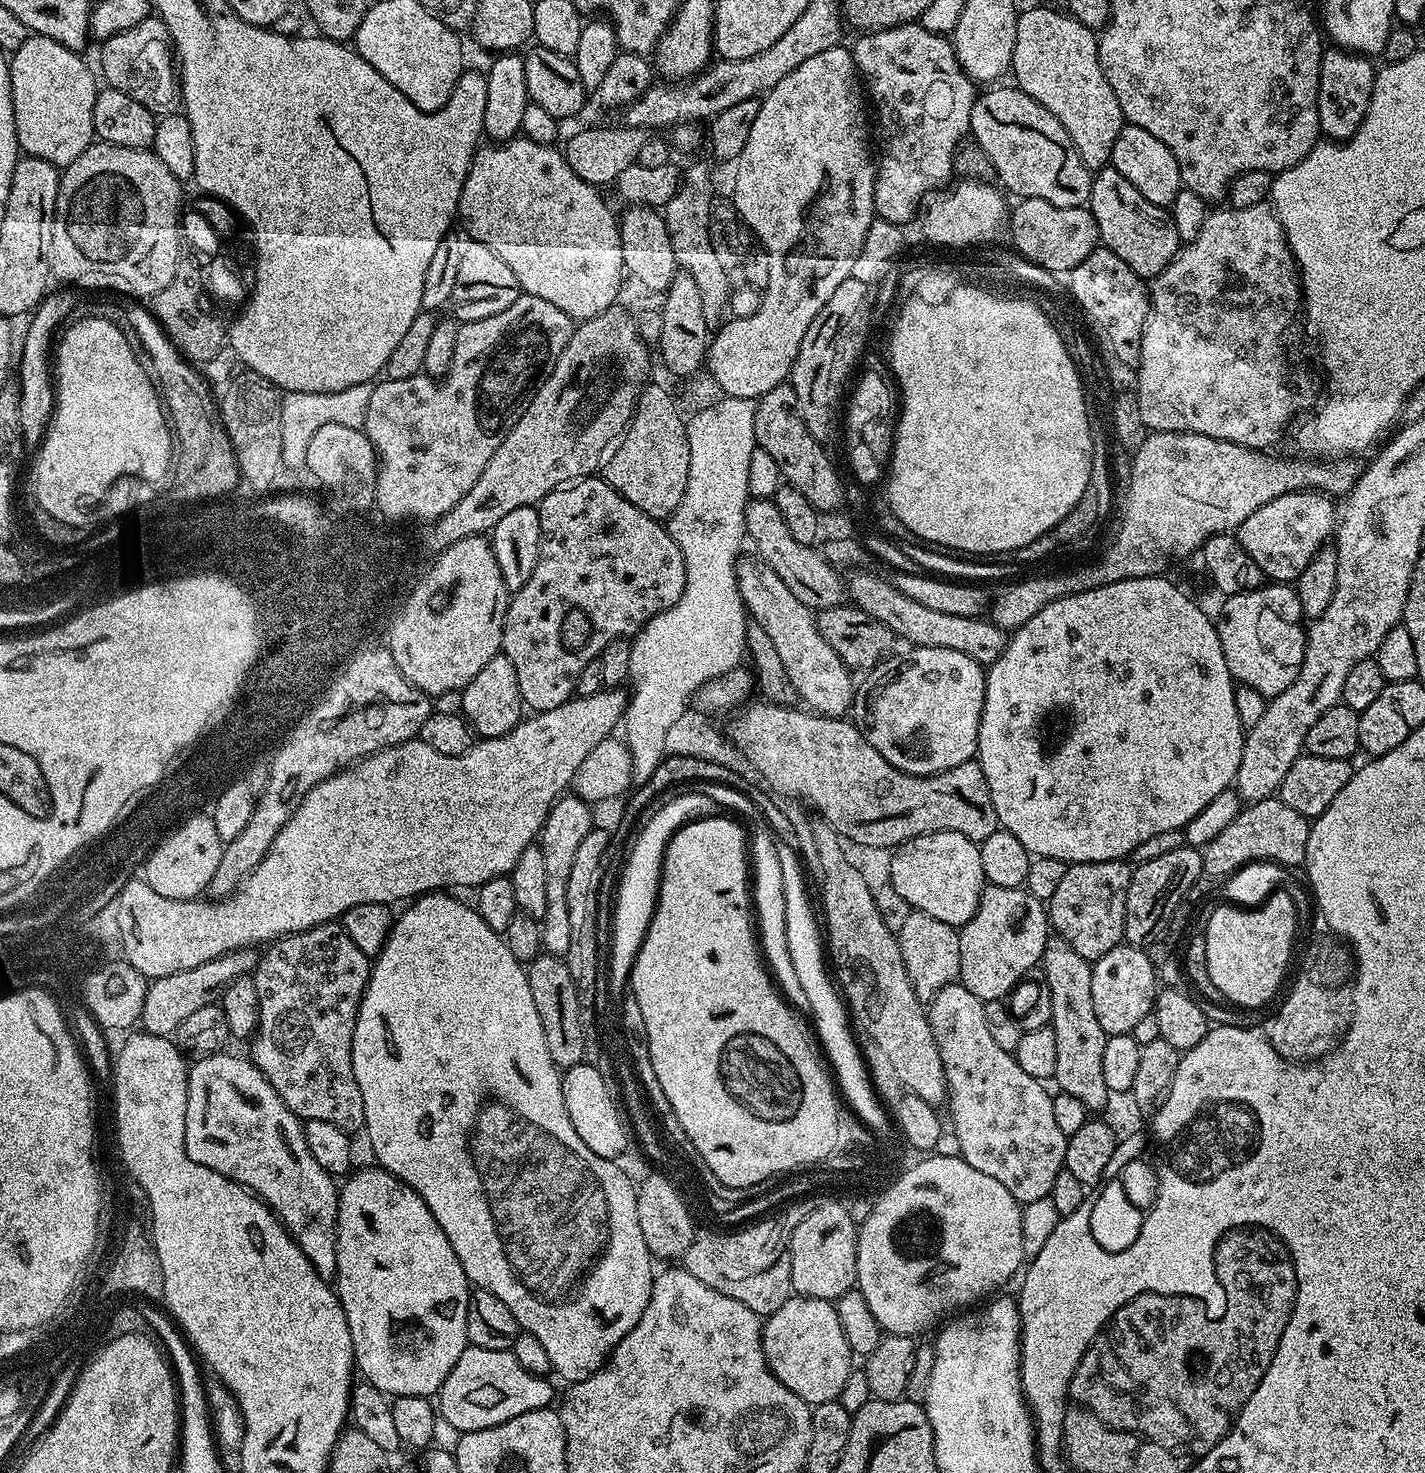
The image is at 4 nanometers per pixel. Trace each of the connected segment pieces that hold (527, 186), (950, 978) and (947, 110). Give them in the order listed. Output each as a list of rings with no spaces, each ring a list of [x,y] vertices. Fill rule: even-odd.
[[[532,151],[536,152],[522,153],[517,164],[504,164],[496,152],[477,155],[464,180],[458,220],[468,224],[467,235],[471,239],[490,246],[514,270],[514,278],[518,278],[527,295],[546,298],[546,302],[554,302],[574,322],[583,322],[613,307],[626,281],[618,216],[608,209],[593,185],[570,170],[563,151]]]
[[[915,910],[907,914],[909,916],[900,924],[900,932],[898,928],[902,962],[917,998],[928,1002],[941,988],[953,983],[960,975],[960,937],[953,925],[938,922],[938,918],[930,918],[930,914]]]
[[[919,22],[899,24],[881,32],[866,32],[859,38],[861,40],[850,48],[852,61],[856,63],[856,71],[874,113],[875,131],[876,128],[880,131],[874,182],[876,216],[904,226],[912,215],[912,219],[917,215],[925,198],[943,189],[951,181],[948,179],[953,179],[952,158],[958,145],[969,135],[970,110],[976,101],[978,88],[961,72],[951,43],[945,37],[926,31]]]

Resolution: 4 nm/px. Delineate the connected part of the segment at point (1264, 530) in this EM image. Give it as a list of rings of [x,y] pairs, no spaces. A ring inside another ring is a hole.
[[[1305,490],[1282,494],[1282,498],[1274,498],[1266,502],[1266,506],[1258,506],[1246,522],[1235,529],[1234,535],[1240,545],[1258,562],[1265,577],[1276,582],[1295,582],[1306,570],[1310,558],[1329,543],[1338,523],[1338,508],[1333,497],[1323,492]]]

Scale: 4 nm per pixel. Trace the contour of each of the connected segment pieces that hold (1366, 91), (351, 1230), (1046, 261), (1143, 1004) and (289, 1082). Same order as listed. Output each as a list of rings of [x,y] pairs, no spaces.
[[[1335,46],[1329,47],[1320,58],[1320,81],[1318,82],[1318,122],[1320,131],[1329,140],[1343,142],[1351,140],[1358,126],[1366,118],[1366,110],[1370,106],[1370,98],[1374,90],[1377,69],[1372,68],[1373,61],[1359,52],[1349,52]]]
[[[379,1166],[371,1167],[364,1168],[361,1172],[353,1171],[343,1181],[345,1184],[341,1183],[338,1188],[339,1200],[337,1202],[336,1243],[334,1251],[336,1280],[334,1279],[334,1287],[336,1295],[340,1298],[340,1305],[344,1307],[344,1313],[350,1326],[352,1349],[356,1355],[354,1364],[358,1369],[359,1375],[361,1372],[364,1375],[361,1377],[367,1383],[372,1384],[379,1392],[383,1392],[389,1397],[427,1396],[432,1398],[439,1393],[442,1382],[448,1377],[450,1370],[454,1366],[454,1362],[458,1362],[458,1358],[464,1353],[465,1347],[468,1344],[466,1314],[468,1313],[470,1281],[468,1275],[462,1270],[462,1262],[458,1262],[458,1254],[454,1254],[454,1246],[450,1246],[450,1238],[446,1238],[442,1226],[438,1226],[434,1214],[430,1214],[430,1210],[426,1206],[424,1199],[409,1184],[404,1184],[392,1172],[388,1172]]]
[[[1024,198],[1016,209],[1011,209],[1012,244],[1024,259],[1050,270],[1053,274],[1066,274],[1082,258],[1097,248],[1096,223],[1087,207],[1063,208],[1054,206],[1042,198]]]
[[[1121,942],[1109,952],[1104,952],[1092,964],[1092,981],[1090,982],[1090,994],[1094,1002],[1094,1015],[1098,1017],[1098,1026],[1108,1036],[1126,1036],[1131,1034],[1134,1026],[1138,1026],[1141,1018],[1153,1015],[1158,991],[1158,968],[1153,964],[1152,957],[1143,947],[1133,946],[1127,942]]]
[[[336,922],[319,924],[317,928],[295,932],[293,936],[281,936],[268,950],[254,971],[260,1013],[250,1040],[252,1063],[269,1080],[278,1098],[300,1120],[334,1122],[334,1126],[349,1134],[355,1133],[355,1128],[363,1129],[362,1090],[358,1090],[352,1069],[352,1034],[360,999],[368,985],[370,958],[358,950],[356,943]]]

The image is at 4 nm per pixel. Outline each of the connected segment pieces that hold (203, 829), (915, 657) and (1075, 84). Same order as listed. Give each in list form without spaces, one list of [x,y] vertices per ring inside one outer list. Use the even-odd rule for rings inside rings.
[[[193,814],[189,816],[183,824],[173,827],[171,831],[153,847],[151,856],[147,857],[146,863],[143,865],[143,879],[147,880],[148,885],[162,898],[170,898],[171,900],[197,899],[197,897],[207,889],[208,884],[214,878],[214,870],[218,870],[218,862],[222,862],[225,841],[221,840],[211,815],[200,815],[201,814]]]
[[[917,648],[911,649],[912,657],[908,665],[889,682],[885,688],[878,691],[875,702],[867,702],[854,715],[854,723],[863,731],[870,746],[874,746],[895,768],[902,772],[909,772],[911,776],[937,776],[940,772],[950,770],[954,766],[962,766],[966,761],[976,756],[976,739],[980,729],[980,719],[984,709],[984,678],[985,665],[974,662],[974,658],[966,658],[966,654],[958,654],[958,650],[945,648]],[[903,718],[929,724],[929,730],[913,730],[905,724]],[[905,741],[918,744],[912,750],[912,757],[908,758],[903,750]]]
[[[1028,8],[1017,15],[1010,72],[1016,75],[1015,87],[1062,122],[1081,162],[1089,170],[1099,170],[1111,161],[1114,142],[1126,121],[1110,82],[1102,74],[1096,53],[1097,33],[1082,26],[1067,11],[1059,11]]]

